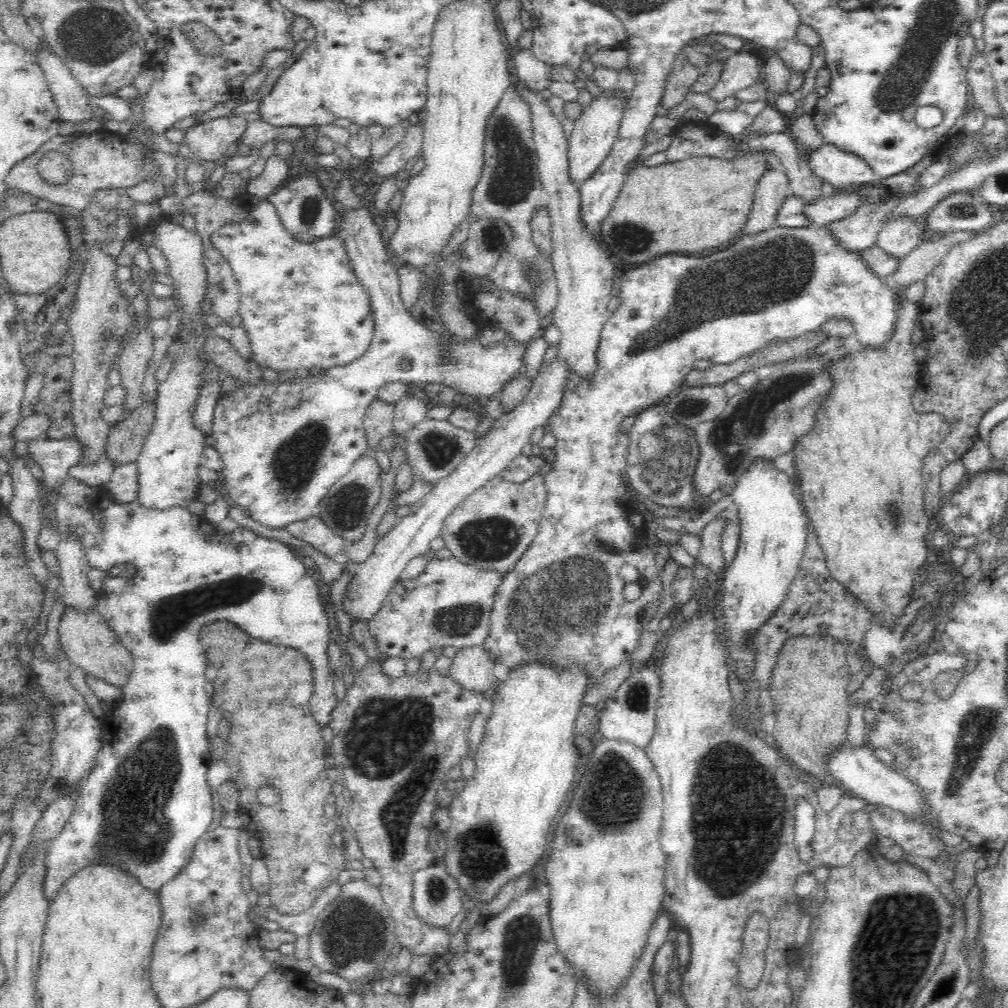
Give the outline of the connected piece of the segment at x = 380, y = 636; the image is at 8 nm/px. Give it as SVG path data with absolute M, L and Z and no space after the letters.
M454 556L430 559L418 578L400 579L374 618L368 621L370 634L378 639L378 650L388 658L411 660L420 659L428 650L438 653L448 646L461 649L484 643L490 634L490 614L496 602L494 596L509 572L481 569L464 564Z

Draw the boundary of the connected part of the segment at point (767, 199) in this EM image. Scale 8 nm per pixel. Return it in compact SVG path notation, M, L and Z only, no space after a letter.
M778 162L758 182L753 207L741 235L758 235L776 225L776 218L783 200L788 195L789 180Z

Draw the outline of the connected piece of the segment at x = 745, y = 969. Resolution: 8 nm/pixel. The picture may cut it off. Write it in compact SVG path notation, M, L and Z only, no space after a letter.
M757 913L745 926L744 948L738 962L739 979L746 988L754 988L762 978L765 967L764 952L769 938L770 922Z

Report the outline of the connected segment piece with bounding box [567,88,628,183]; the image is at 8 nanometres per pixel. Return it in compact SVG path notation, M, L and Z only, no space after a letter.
M622 88L601 89L600 94L582 110L580 118L574 121L572 136L567 142L570 175L576 183L589 179L610 152L623 118L624 106L626 106L624 98L628 96Z

